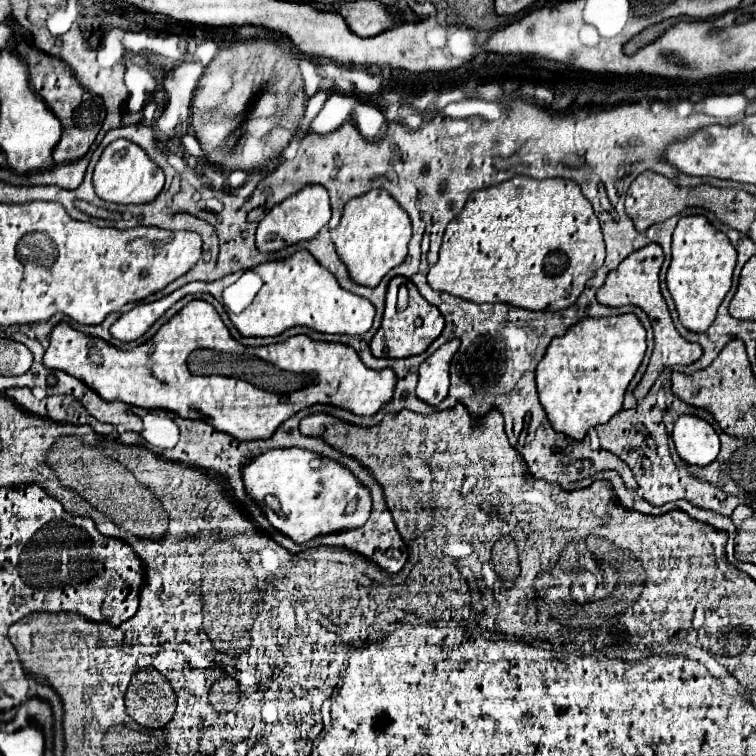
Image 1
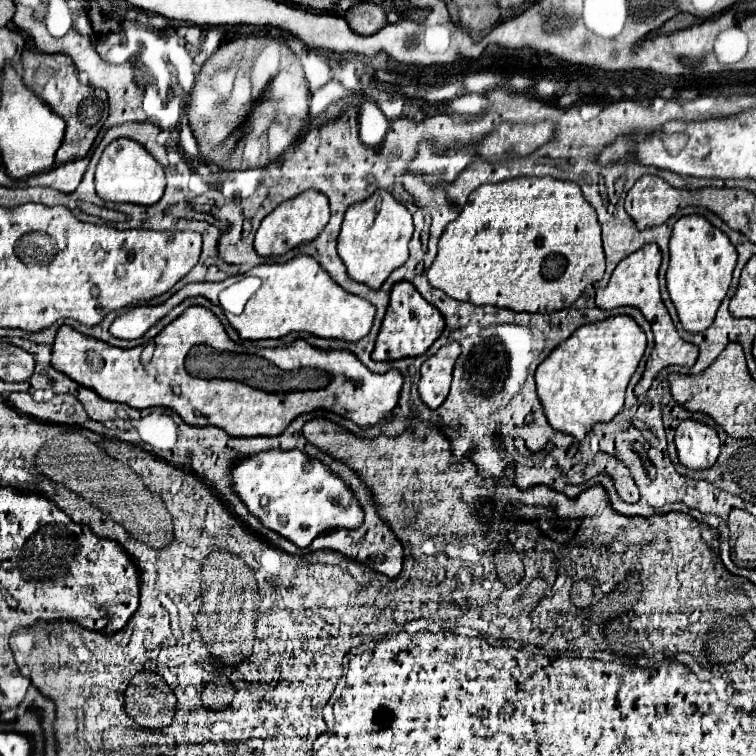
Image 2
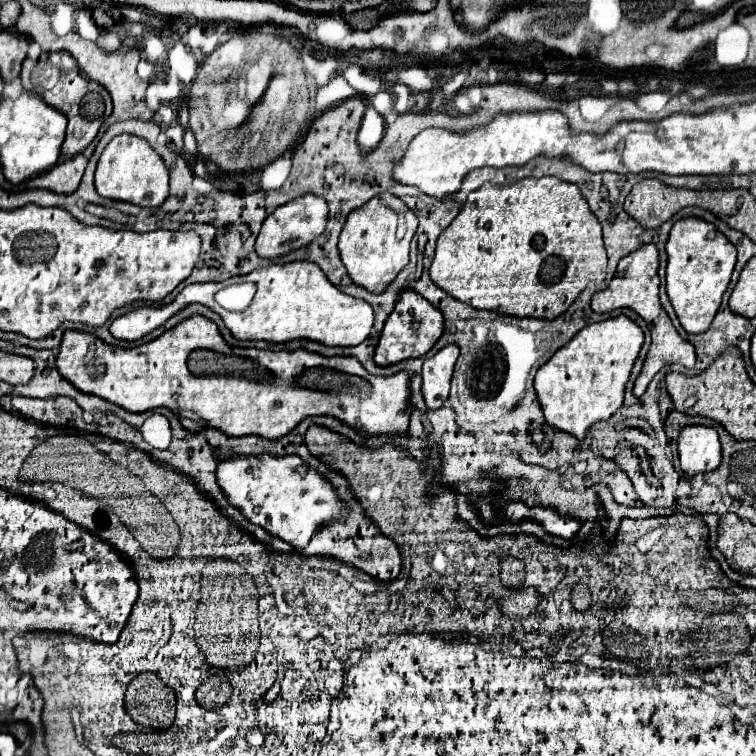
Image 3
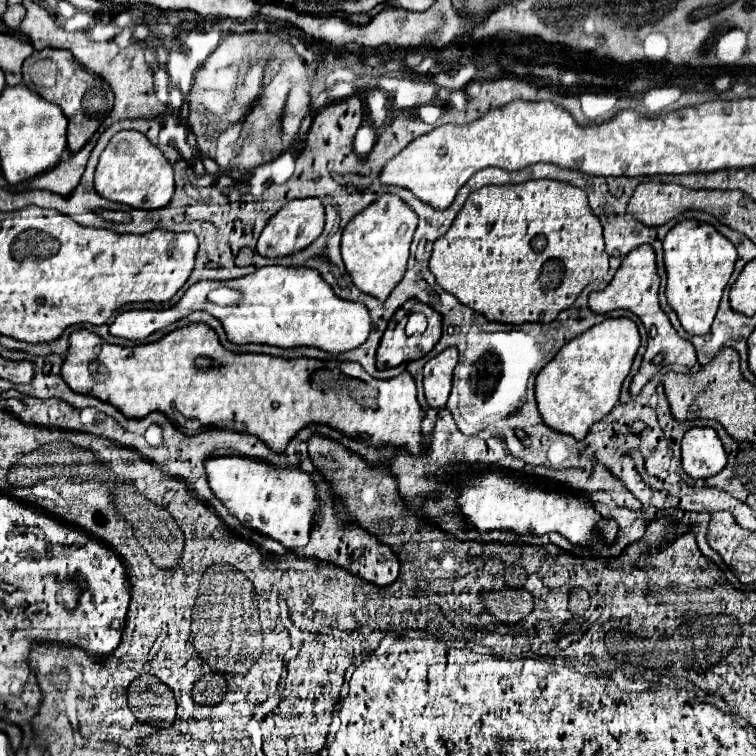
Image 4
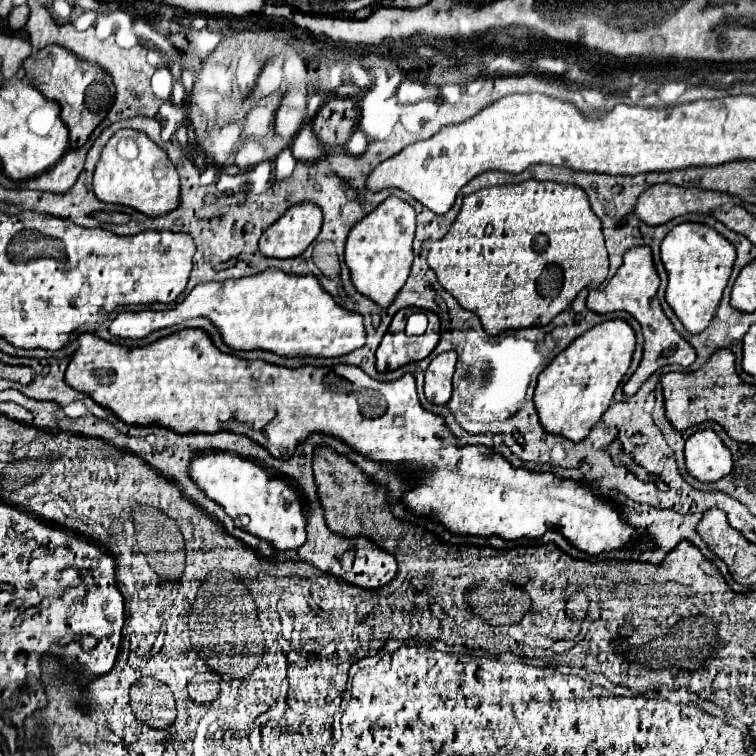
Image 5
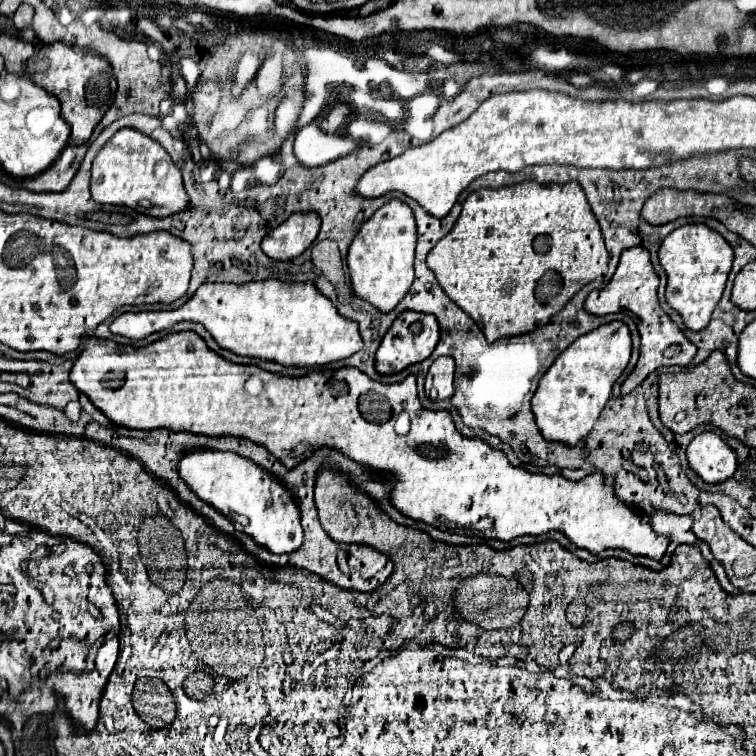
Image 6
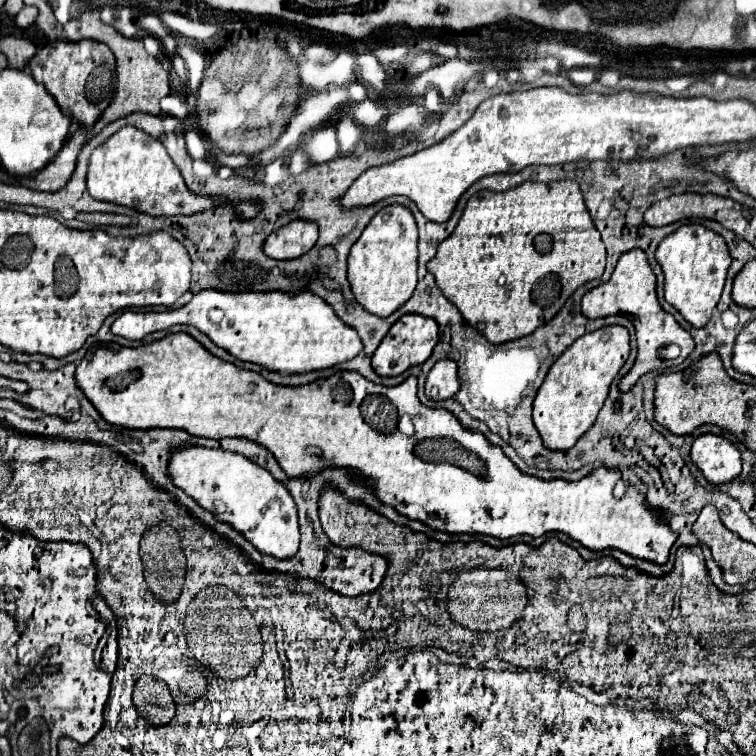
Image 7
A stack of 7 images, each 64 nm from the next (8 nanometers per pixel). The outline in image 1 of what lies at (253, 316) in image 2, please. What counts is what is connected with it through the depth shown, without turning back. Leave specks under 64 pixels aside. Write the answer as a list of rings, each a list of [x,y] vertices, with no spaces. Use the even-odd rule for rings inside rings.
[[[304,250],[282,260],[258,264],[254,272],[264,282],[260,292],[244,310],[244,316],[238,314],[230,318],[242,336],[278,336],[292,326],[308,326],[328,334],[360,336],[372,326],[372,302],[340,288],[338,280],[326,268],[320,268],[320,264],[316,264],[316,260],[312,260],[312,256]]]

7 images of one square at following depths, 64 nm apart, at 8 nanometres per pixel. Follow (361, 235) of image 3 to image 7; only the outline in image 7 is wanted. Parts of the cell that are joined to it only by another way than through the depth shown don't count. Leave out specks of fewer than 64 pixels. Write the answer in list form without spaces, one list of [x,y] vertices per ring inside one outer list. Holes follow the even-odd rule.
[[[390,204],[382,208],[364,228],[348,254],[348,280],[354,298],[376,316],[390,316],[416,288],[416,244],[418,228],[406,206]]]

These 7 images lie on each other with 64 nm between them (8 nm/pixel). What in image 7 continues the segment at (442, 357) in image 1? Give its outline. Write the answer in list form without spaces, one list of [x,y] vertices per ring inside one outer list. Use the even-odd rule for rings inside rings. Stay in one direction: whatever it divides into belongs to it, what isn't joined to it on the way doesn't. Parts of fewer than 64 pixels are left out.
[[[450,358],[438,360],[426,378],[426,396],[432,400],[446,400],[452,398],[458,388],[460,382],[456,376],[456,362]]]

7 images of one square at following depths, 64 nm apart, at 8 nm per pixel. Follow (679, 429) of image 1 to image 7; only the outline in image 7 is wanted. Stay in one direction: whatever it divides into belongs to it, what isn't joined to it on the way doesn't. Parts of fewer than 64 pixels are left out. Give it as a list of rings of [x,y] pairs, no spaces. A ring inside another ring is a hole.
[[[700,434],[692,444],[690,458],[710,484],[734,480],[742,468],[740,452],[734,444],[716,434]]]

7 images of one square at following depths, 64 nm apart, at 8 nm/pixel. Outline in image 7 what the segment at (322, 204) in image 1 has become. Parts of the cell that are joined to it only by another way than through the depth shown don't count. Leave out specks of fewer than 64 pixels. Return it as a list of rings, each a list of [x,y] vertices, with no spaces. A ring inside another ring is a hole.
[[[292,220],[280,230],[272,232],[264,242],[264,252],[276,260],[290,260],[306,254],[318,238],[318,224],[312,220]]]

